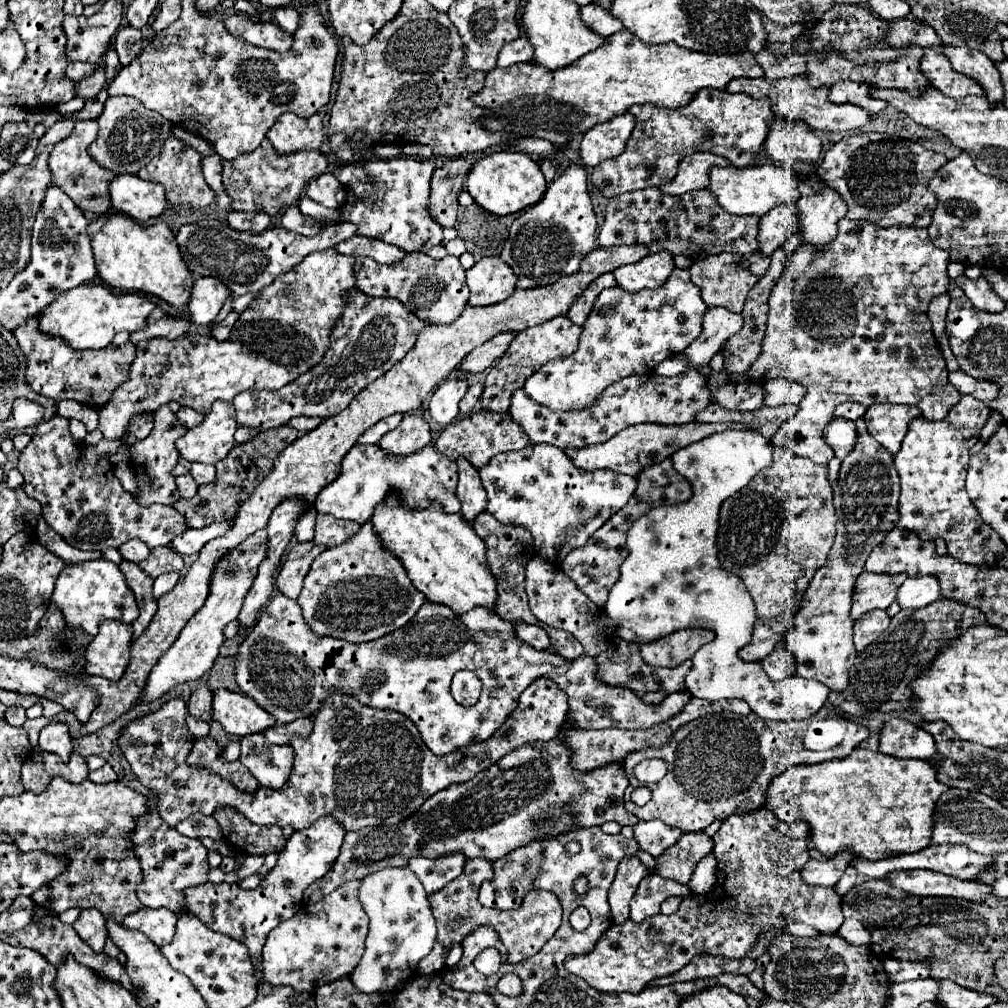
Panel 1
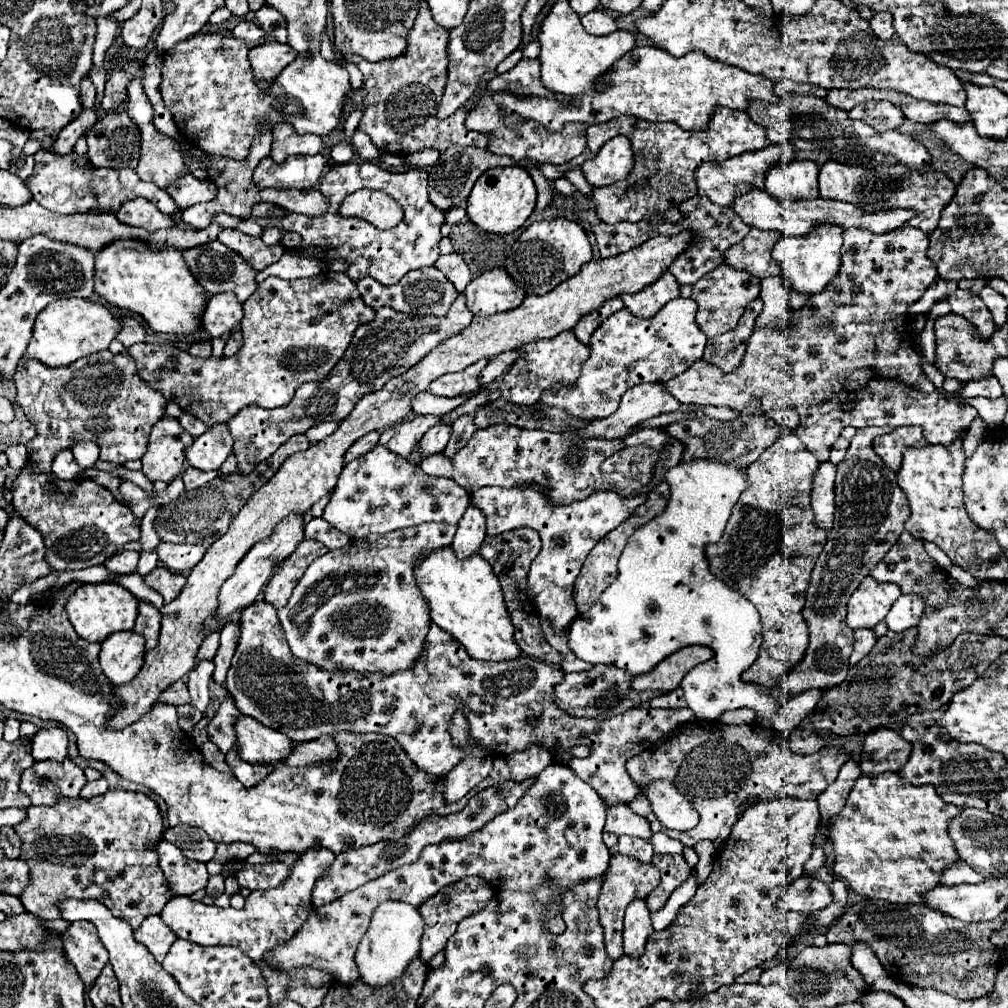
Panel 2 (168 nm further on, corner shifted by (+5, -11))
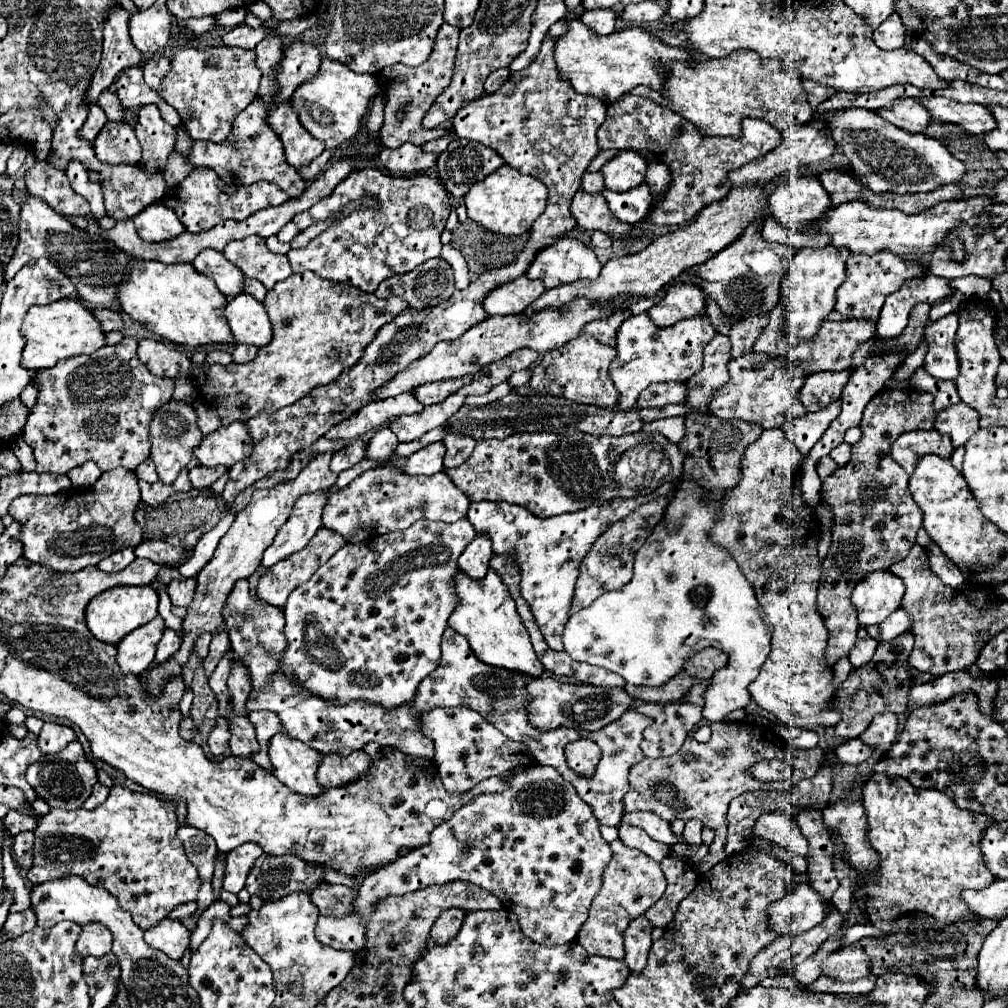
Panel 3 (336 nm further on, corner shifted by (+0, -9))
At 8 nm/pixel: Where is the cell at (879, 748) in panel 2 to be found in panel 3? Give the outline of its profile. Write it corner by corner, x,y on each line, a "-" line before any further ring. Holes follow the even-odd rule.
891,712
877,714
869,728
859,736
867,746
871,746
877,754
887,754
897,738
897,716

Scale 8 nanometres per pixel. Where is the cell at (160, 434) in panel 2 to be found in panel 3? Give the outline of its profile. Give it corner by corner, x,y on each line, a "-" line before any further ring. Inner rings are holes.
171,400
157,410
149,430
151,430
151,460
157,466
159,480
169,484
171,480
177,478
181,468
185,468
189,464
189,460
193,456
193,448
203,440
203,434
195,422
195,410
185,402

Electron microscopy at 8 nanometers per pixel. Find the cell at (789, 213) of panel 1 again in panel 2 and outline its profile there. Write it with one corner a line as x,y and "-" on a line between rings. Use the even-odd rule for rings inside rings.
750,228
746,238
742,242
734,244
734,248
728,248
726,256
722,256
722,260
724,260
724,264
728,264
736,270
750,272
756,278
778,276
780,274
778,262
770,256
770,248
774,248
778,236
780,234
774,230

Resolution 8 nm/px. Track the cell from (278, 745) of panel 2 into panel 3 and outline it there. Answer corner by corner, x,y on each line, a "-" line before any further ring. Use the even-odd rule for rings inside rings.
277,732
269,740
267,748
271,758
271,774
281,784
299,794
315,796
321,792
321,786
315,782
315,766
319,766
321,758
317,750
283,732

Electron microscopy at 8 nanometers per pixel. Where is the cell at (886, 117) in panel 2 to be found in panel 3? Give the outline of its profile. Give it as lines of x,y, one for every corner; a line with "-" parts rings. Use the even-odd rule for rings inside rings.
897,98
891,106
883,106
879,110
873,110
879,118
891,122
897,128
903,128
907,132
923,132
929,124
931,116
919,102
913,98

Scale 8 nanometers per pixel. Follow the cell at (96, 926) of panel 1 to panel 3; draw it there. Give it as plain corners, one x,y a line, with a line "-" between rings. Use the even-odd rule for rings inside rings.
95,922
95,924
85,924
81,930
81,936
75,944
75,950
79,956
105,956
111,952
111,932

